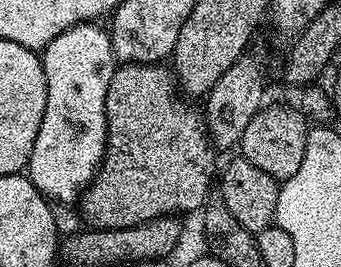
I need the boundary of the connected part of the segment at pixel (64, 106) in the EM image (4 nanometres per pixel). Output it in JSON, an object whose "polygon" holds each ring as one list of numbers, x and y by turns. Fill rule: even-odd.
{"polygon":[[96,22,75,24,42,49,46,74,46,110,42,114,42,126,38,126,38,138,34,138,34,150,30,150,26,175,43,196,57,204,75,205,79,201,88,183,96,177,108,145,106,94,110,90,110,78,116,73,118,61,112,53,111,35,105,29,103,32,100,26]]}

